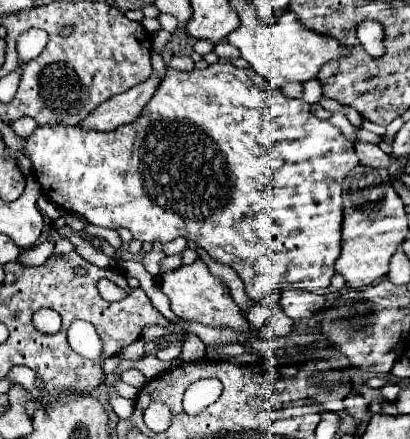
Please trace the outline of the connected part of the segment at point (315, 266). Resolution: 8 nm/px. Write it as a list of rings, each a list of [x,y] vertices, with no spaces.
[[[212,64],[206,70],[190,70],[180,72],[174,68],[166,68],[160,84],[144,106],[142,114],[112,132],[84,132],[80,126],[38,126],[32,136],[26,138],[24,154],[32,160],[36,170],[36,178],[42,186],[44,196],[56,202],[60,208],[74,212],[88,220],[90,224],[120,230],[128,228],[136,240],[140,242],[170,242],[178,236],[196,242],[204,248],[214,260],[228,264],[236,270],[236,274],[244,282],[244,290],[252,300],[262,300],[274,290],[306,290],[318,292],[330,286],[330,278],[334,276],[334,264],[341,251],[341,228],[343,221],[342,180],[344,176],[358,164],[354,154],[354,144],[328,120],[320,120],[310,112],[310,104],[302,98],[288,98],[280,90],[270,88],[268,82],[258,76],[254,70],[240,70],[234,64]]]

